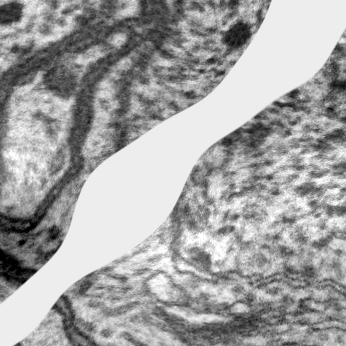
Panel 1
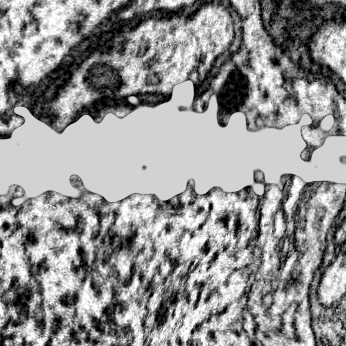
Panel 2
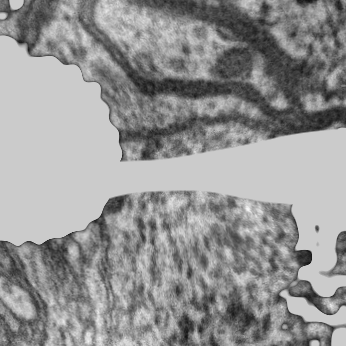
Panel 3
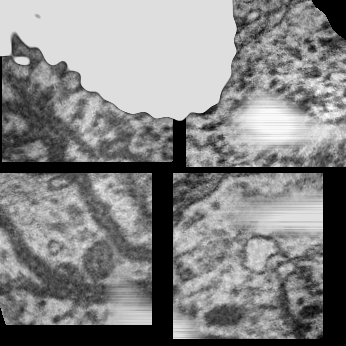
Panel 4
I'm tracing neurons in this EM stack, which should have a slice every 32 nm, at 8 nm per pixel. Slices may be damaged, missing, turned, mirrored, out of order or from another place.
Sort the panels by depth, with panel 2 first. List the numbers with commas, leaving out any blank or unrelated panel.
2, 4, 3, 1

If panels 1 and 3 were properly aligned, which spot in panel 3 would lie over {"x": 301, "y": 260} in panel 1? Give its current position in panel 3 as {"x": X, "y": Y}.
{"x": 126, "y": 327}

